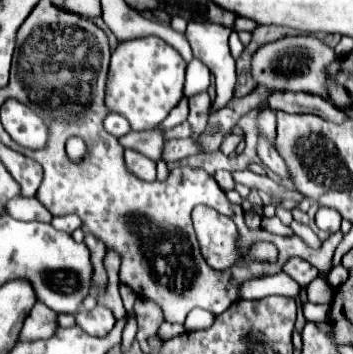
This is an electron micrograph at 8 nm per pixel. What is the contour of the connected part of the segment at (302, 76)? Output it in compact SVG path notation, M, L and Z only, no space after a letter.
M309 35L285 37L257 49L257 53L253 55L253 77L257 85L267 85L277 91L289 89L289 91L309 91L317 95L327 95L325 67L335 59L337 59L335 51L315 37Z

